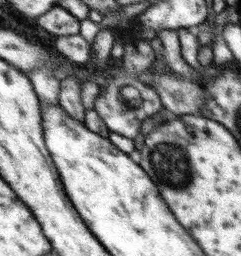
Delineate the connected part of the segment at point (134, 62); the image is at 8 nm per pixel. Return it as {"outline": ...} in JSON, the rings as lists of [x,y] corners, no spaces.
{"outline":[[[148,39],[130,40],[129,43],[123,45],[122,67],[116,74],[106,75],[107,88],[102,89],[102,95],[97,97],[96,112],[104,119],[109,130],[129,139],[134,139],[141,132],[143,120],[150,118],[163,108],[156,89],[140,81],[140,76],[149,72],[155,62],[152,42]]]}

